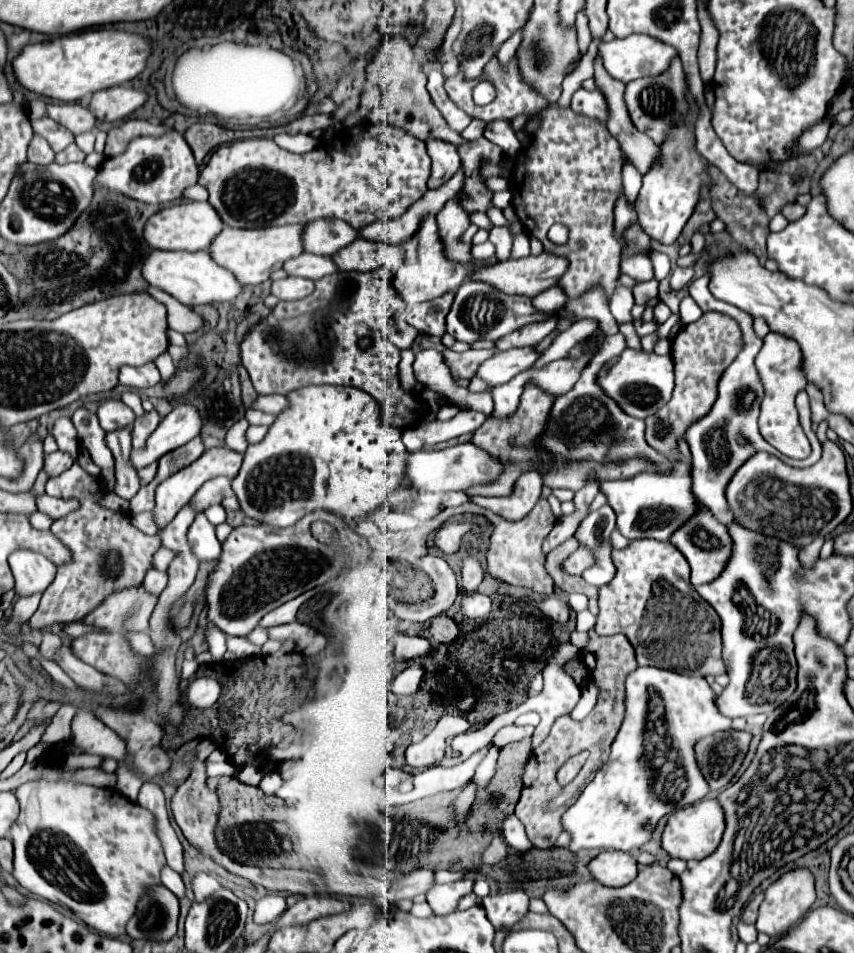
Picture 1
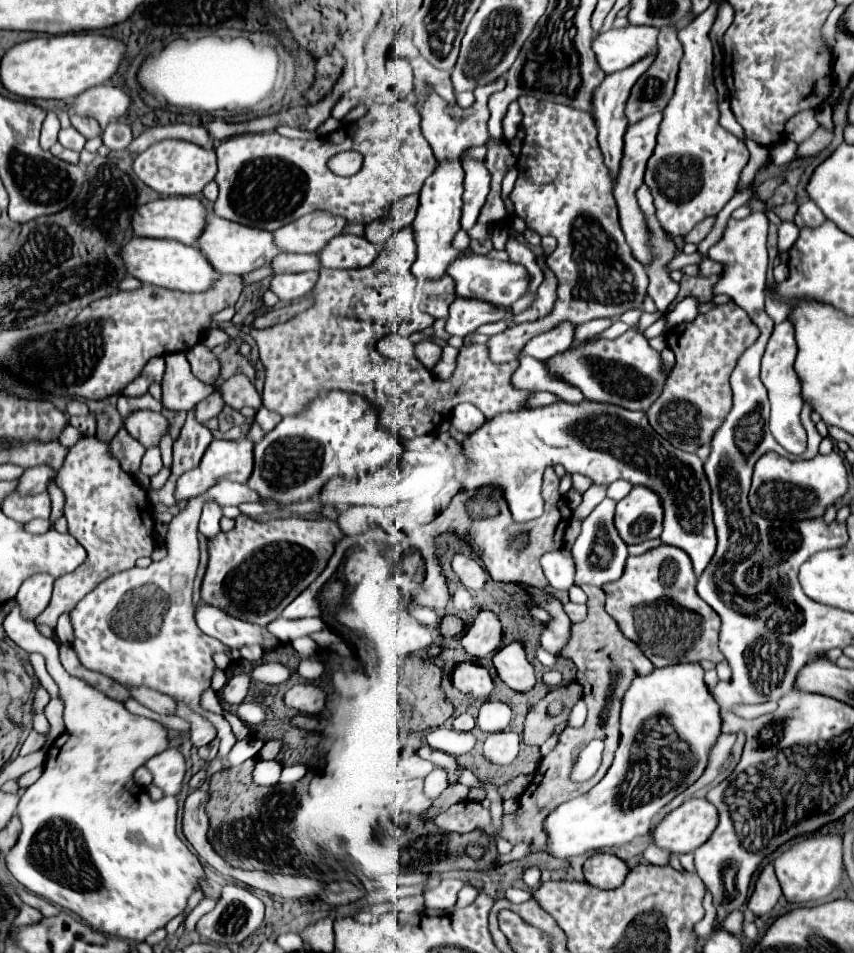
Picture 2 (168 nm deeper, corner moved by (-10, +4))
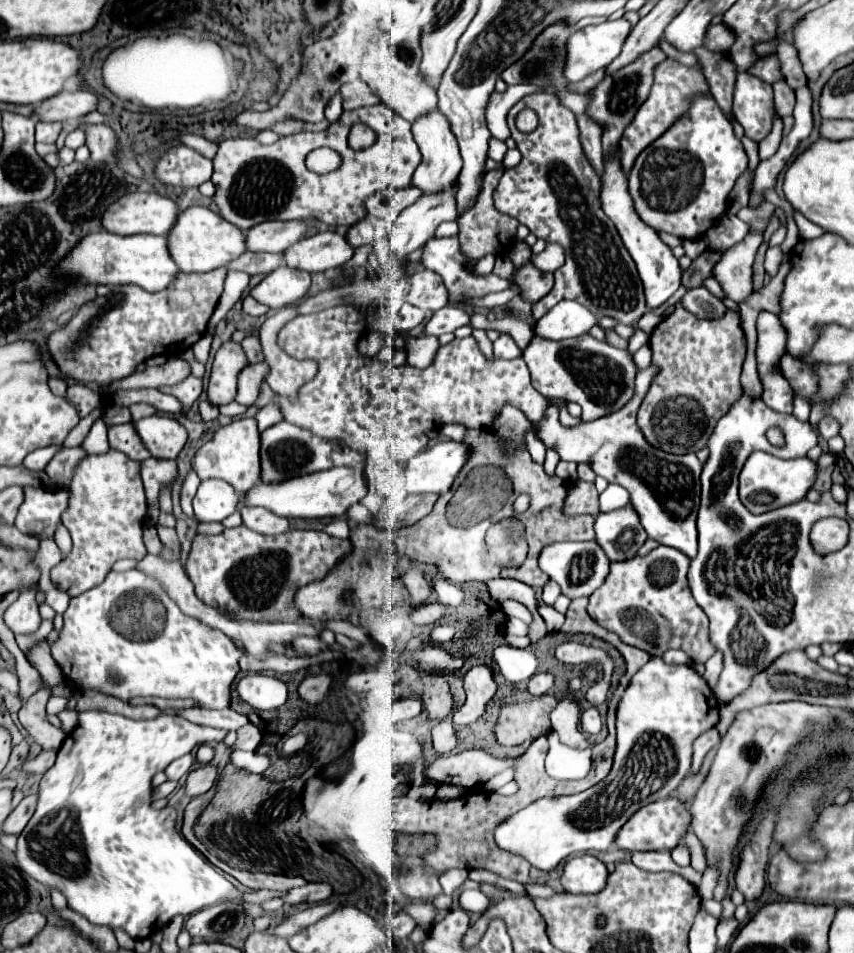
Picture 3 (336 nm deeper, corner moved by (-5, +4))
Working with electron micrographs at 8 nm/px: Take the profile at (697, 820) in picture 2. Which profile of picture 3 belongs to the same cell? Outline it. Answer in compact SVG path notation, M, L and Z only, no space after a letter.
M667 797L655 803L649 803L641 807L637 813L631 815L631 819L619 829L615 837L615 845L623 851L661 851L661 849L673 849L681 843L683 833L687 831L691 823L691 815L687 807L677 797Z

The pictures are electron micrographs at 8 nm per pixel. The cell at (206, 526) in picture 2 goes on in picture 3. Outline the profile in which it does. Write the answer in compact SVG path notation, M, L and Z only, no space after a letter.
M223 479L201 481L197 495L193 499L193 509L197 521L223 521L229 517L239 503L235 489Z

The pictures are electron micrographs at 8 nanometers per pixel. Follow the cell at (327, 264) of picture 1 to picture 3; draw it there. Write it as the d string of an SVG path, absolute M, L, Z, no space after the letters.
M247 251L227 265L227 269L243 271L247 275L259 275L259 273L267 275L277 267L287 267L283 265L281 253L267 253L267 251Z

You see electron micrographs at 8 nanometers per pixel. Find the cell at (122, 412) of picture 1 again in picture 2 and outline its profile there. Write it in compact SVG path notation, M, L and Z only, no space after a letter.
M146 409L132 411L122 421L124 421L124 429L132 437L136 437L144 447L148 447L148 443L158 445L162 433L168 431L166 417L162 413L156 413L156 411L146 411Z

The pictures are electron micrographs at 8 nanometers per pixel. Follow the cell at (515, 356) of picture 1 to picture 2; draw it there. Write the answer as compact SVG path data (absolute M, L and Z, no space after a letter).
M560 323L552 331L530 339L522 347L520 357L528 355L528 357L534 357L538 361L548 361L554 355L568 351L572 347L572 343L574 343L574 325L572 323Z

